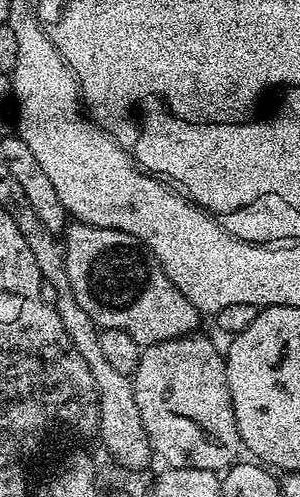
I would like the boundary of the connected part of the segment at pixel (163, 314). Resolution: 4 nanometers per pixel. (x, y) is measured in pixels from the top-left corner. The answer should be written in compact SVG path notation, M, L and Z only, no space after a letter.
M71 221L64 231L64 253L70 290L76 304L88 312L95 326L104 330L116 328L120 332L128 332L128 336L140 344L184 338L199 329L200 312L191 304L188 296L184 296L184 292L180 292L180 288L168 280L153 254L128 232Z

